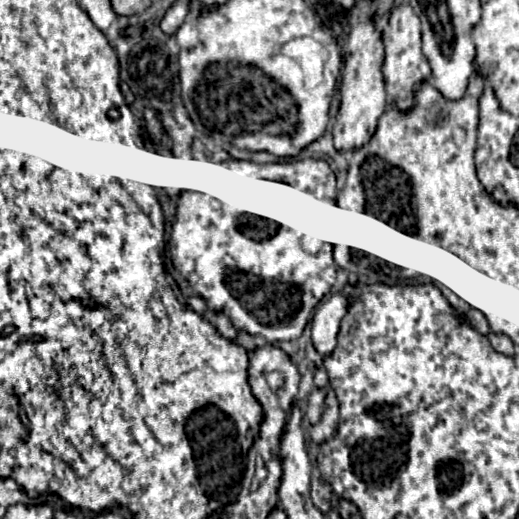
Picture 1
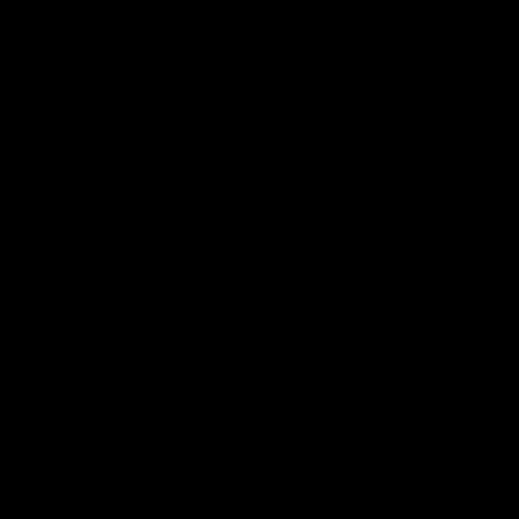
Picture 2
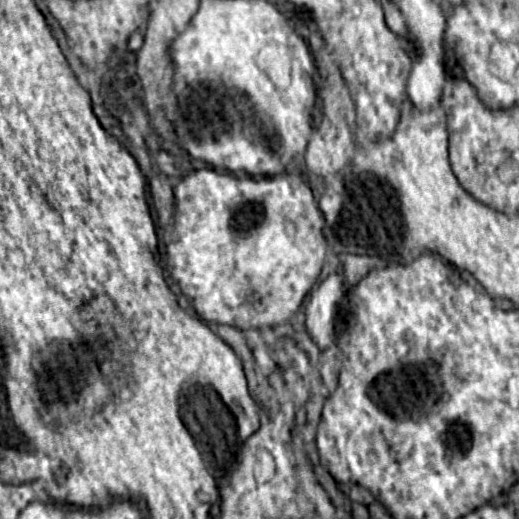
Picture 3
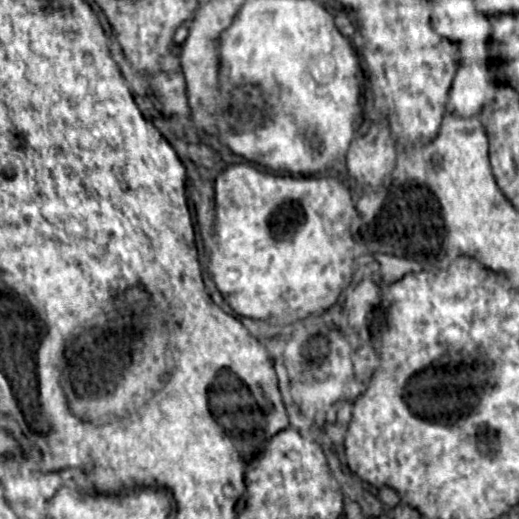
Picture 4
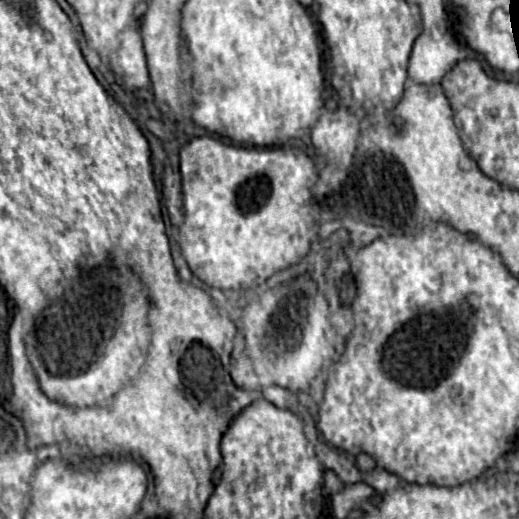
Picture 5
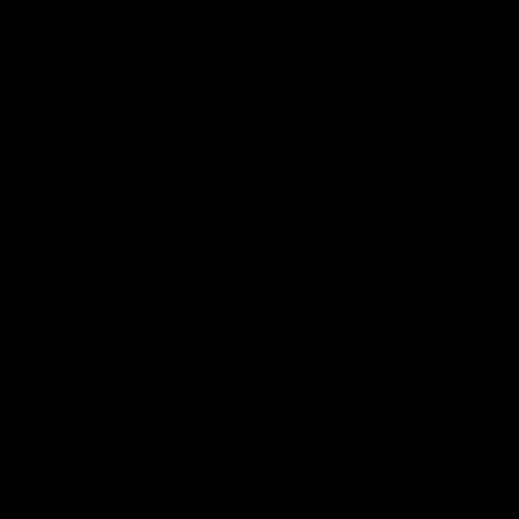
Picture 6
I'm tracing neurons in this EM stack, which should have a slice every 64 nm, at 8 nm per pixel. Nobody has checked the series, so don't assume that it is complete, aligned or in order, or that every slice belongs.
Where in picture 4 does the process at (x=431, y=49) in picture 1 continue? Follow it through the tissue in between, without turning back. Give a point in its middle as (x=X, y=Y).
(x=453, y=17)

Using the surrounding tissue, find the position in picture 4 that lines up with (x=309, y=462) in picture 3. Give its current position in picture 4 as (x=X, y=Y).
(x=337, y=461)

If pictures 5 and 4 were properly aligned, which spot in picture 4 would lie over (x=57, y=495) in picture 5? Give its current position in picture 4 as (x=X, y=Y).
(x=80, y=517)

